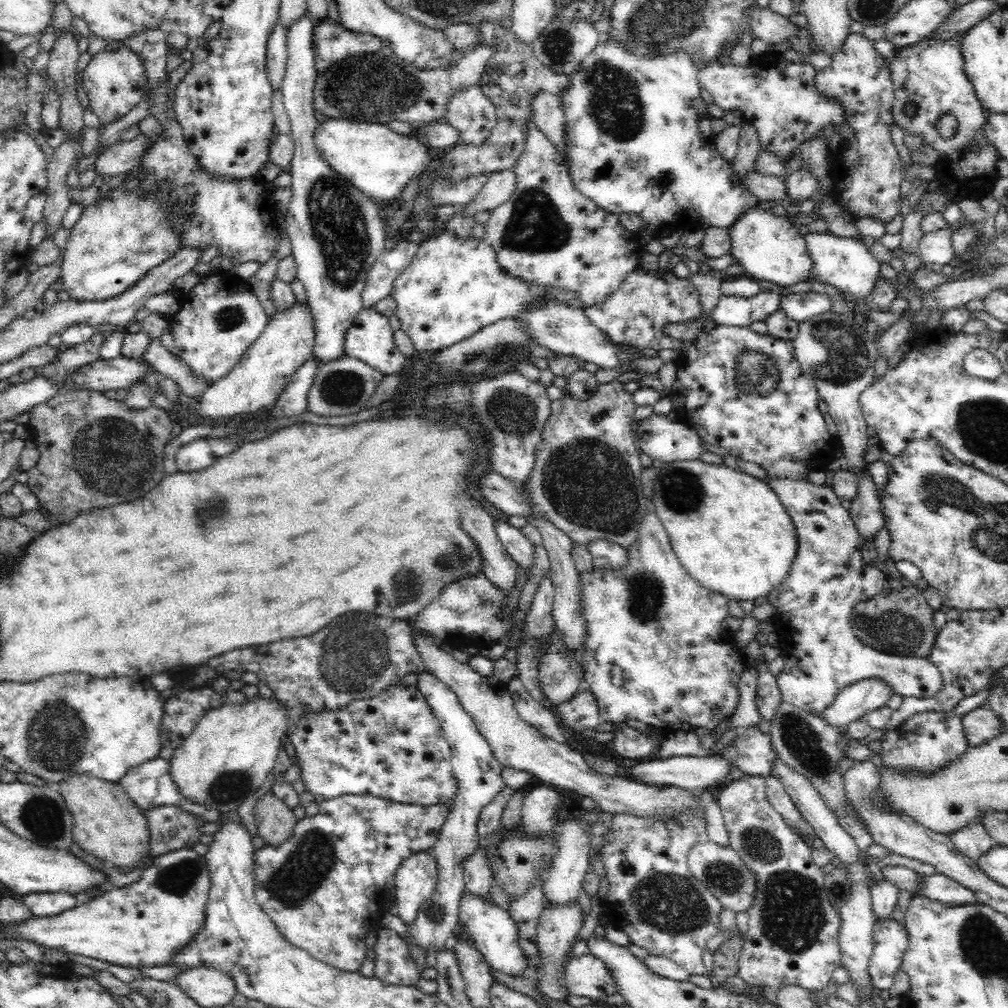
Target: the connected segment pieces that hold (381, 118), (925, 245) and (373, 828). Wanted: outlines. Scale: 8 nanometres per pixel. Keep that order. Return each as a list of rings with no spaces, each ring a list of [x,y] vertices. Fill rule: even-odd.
[[[478,44],[462,58],[454,58],[450,66],[432,71],[422,71],[400,61],[390,48],[346,58],[329,70],[316,72],[312,88],[313,107],[326,118],[379,123],[392,131],[400,130],[399,134],[408,134],[408,130],[416,130],[416,122],[420,126],[420,122],[444,121],[450,95],[461,88],[478,84],[493,53],[490,47]]]
[[[944,229],[923,234],[919,242],[919,251],[919,257],[926,267],[933,264],[949,264],[955,257],[951,230]]]
[[[342,794],[324,800],[319,804],[319,812],[305,815],[297,821],[293,833],[278,847],[265,845],[255,851],[253,874],[256,900],[289,944],[338,970],[357,973],[369,957],[366,953],[367,934],[379,925],[386,892],[395,884],[400,863],[409,855],[433,848],[450,809],[451,803],[409,805],[356,794]]]

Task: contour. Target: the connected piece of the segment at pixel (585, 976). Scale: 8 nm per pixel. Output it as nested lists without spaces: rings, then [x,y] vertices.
[[[592,954],[574,957],[565,964],[562,985],[570,995],[588,996],[594,1000],[616,996],[618,993],[612,974],[606,969],[604,962],[597,960]]]

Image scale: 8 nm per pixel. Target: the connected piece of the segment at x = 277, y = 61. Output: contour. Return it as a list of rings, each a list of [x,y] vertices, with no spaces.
[[[278,22],[268,40],[266,72],[273,90],[280,90],[288,62],[287,32]]]

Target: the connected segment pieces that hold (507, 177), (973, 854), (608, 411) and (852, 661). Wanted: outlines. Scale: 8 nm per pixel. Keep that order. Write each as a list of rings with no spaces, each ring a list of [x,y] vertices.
[[[515,168],[494,171],[488,174],[488,180],[482,190],[461,211],[466,216],[474,216],[476,212],[494,210],[504,204],[516,190],[517,176]]]
[[[981,822],[967,824],[964,828],[950,833],[949,837],[954,847],[972,860],[986,854],[996,845]]]
[[[614,380],[600,384],[597,390],[588,399],[575,399],[571,395],[563,395],[561,398],[551,401],[551,414],[545,422],[544,430],[541,433],[541,442],[537,444],[536,462],[534,463],[532,474],[525,483],[516,483],[511,479],[502,478],[496,474],[480,474],[475,477],[477,497],[492,511],[501,517],[511,514],[525,517],[542,517],[552,522],[556,529],[562,530],[572,541],[587,546],[588,542],[604,539],[606,541],[618,544],[624,548],[635,543],[639,536],[640,524],[644,521],[644,516],[648,512],[646,508],[647,497],[644,495],[641,484],[641,463],[639,462],[640,448],[635,444],[634,426],[636,419],[633,417],[637,404],[635,403],[633,394],[625,389],[625,384]]]
[[[772,480],[769,486],[779,497],[790,515],[797,533],[798,547],[788,576],[766,595],[768,604],[776,609],[771,617],[779,633],[778,648],[782,654],[782,668],[774,679],[780,691],[780,702],[788,703],[806,713],[819,716],[835,701],[840,690],[864,679],[880,679],[888,683],[892,692],[901,697],[932,698],[943,685],[936,665],[927,658],[905,657],[874,650],[855,636],[850,615],[860,602],[871,600],[888,587],[888,580],[871,560],[850,513],[840,505],[837,495],[828,486],[816,486],[808,481]]]

